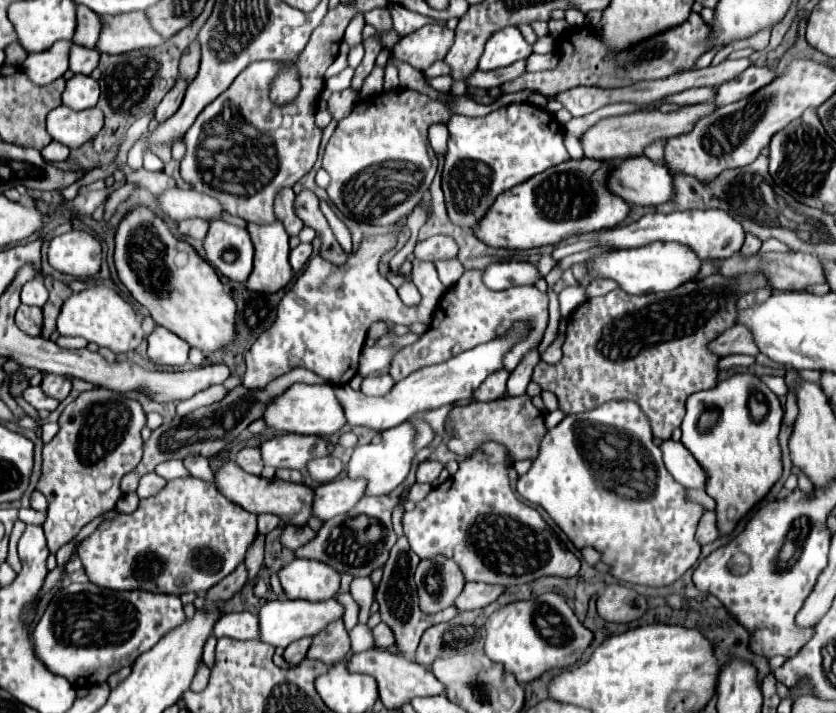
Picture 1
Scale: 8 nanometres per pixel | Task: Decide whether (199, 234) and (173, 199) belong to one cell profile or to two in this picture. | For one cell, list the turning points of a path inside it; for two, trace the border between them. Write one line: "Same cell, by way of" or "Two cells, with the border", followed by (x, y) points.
Two cells, with the border (179, 223), (182, 220), (188, 218), (201, 218), (202, 220), (209, 220), (211, 223)

